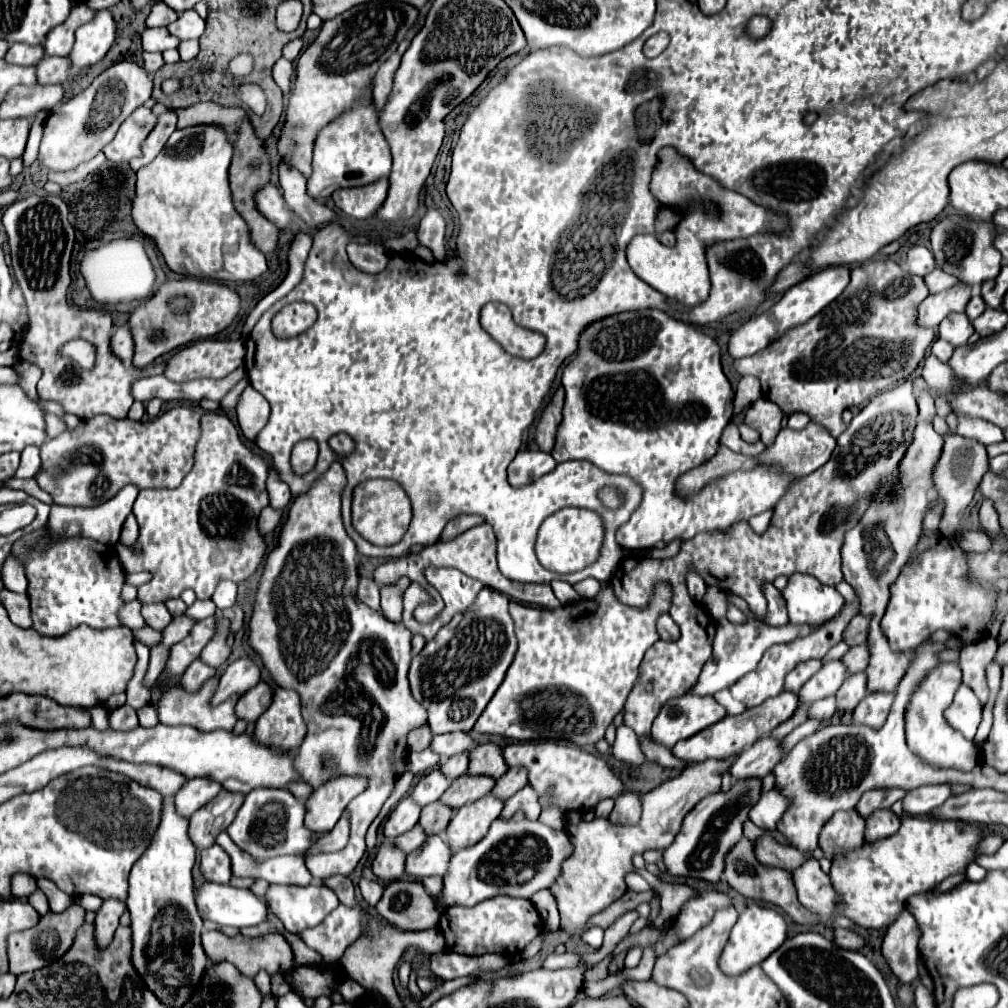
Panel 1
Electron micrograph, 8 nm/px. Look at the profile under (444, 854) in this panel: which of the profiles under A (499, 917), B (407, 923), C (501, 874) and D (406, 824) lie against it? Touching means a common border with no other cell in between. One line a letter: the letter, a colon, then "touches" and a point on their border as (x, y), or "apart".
A: apart
B: touches (413, 877)
C: touches (448, 864)
D: apart

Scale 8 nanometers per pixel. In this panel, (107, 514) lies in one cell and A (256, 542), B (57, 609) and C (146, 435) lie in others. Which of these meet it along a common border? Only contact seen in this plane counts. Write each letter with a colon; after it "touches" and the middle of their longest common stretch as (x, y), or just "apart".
A: touches (135, 501)
B: touches (77, 535)
C: touches (101, 503)

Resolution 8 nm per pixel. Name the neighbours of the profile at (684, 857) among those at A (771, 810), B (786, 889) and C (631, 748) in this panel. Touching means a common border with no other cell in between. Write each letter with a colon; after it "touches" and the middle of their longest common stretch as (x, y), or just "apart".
A: touches (753, 805)
B: touches (725, 856)
C: apart

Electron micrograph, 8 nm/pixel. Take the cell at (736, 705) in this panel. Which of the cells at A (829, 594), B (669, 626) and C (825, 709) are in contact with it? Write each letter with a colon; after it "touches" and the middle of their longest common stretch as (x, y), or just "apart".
A: touches (831, 618)
B: apart
C: apart

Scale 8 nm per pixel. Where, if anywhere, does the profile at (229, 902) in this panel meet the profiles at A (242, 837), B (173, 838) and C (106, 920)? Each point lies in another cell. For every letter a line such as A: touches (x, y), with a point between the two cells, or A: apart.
A: apart
B: touches (196, 907)
C: apart

